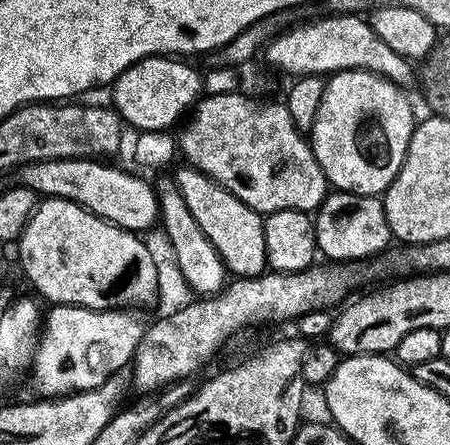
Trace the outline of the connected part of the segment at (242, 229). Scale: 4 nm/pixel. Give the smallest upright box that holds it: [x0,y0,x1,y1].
[173,167,268,279]

